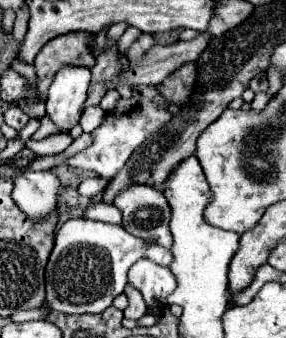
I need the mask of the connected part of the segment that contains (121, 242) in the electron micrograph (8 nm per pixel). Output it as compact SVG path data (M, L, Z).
M71 218L57 230L55 246L47 262L47 296L43 306L63 314L101 314L123 292L127 270L139 258L149 258L161 266L169 266L173 260L167 248L159 244L145 246L143 240L125 232L123 226Z

